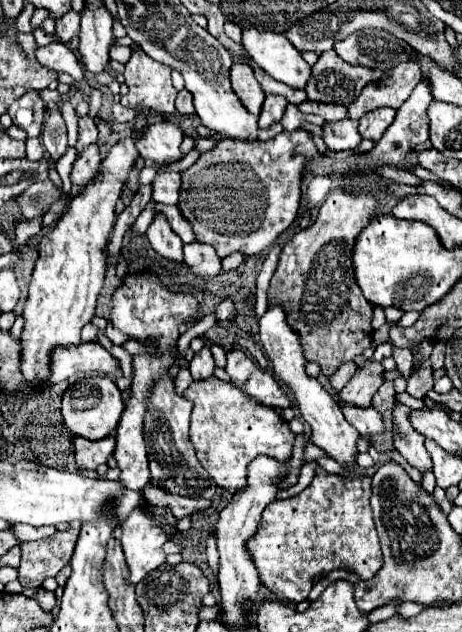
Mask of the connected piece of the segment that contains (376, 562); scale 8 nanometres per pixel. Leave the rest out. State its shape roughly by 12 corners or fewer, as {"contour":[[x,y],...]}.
{"contour":[[368,475],[272,501],[246,549],[280,601],[382,567]]}

